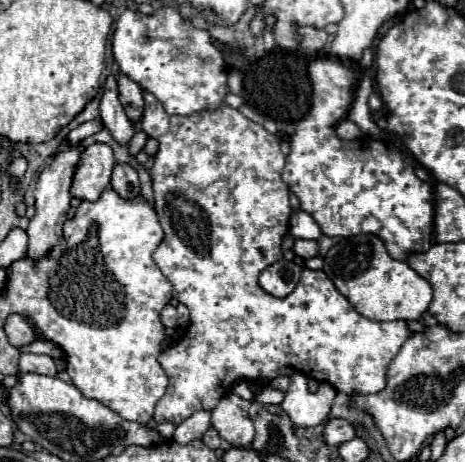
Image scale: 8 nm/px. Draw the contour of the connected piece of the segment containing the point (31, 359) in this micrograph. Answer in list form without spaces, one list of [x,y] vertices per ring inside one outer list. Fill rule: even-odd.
[[[22,353],[18,363],[18,373],[38,373],[38,375],[56,375],[56,363],[48,355]]]

